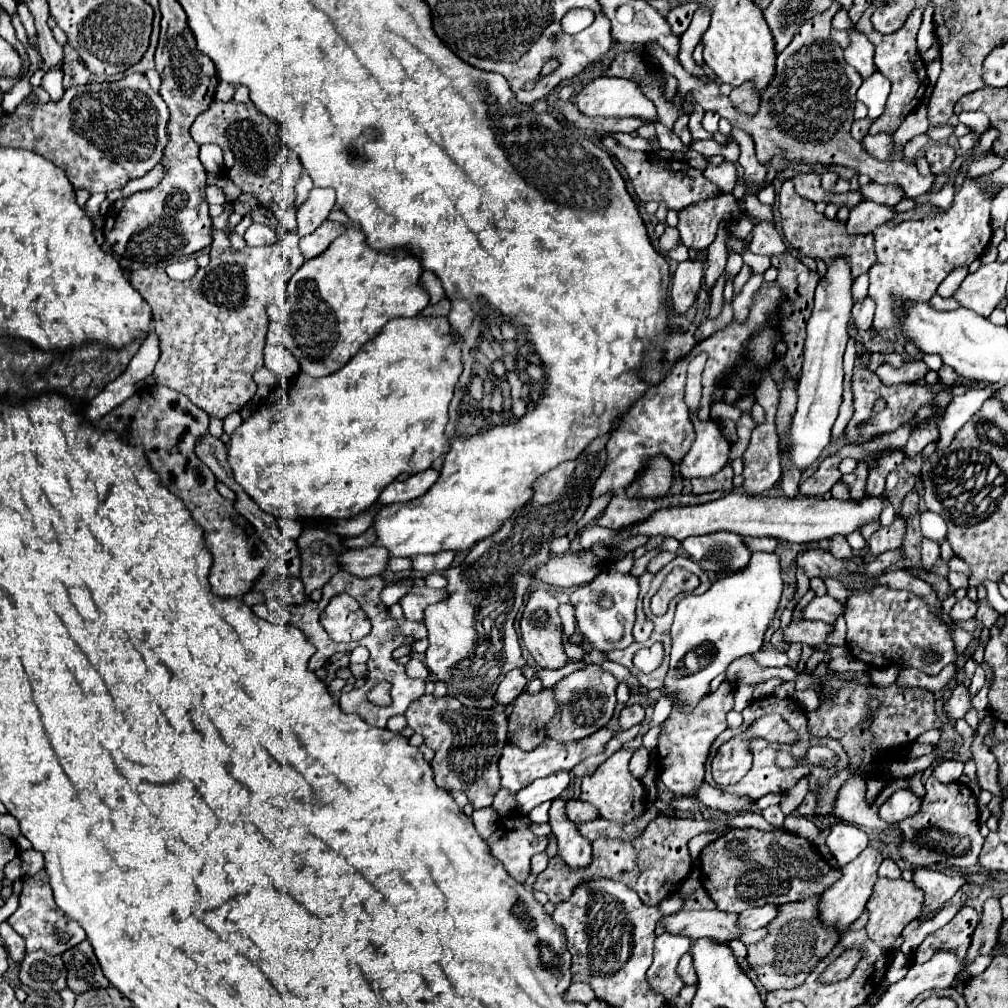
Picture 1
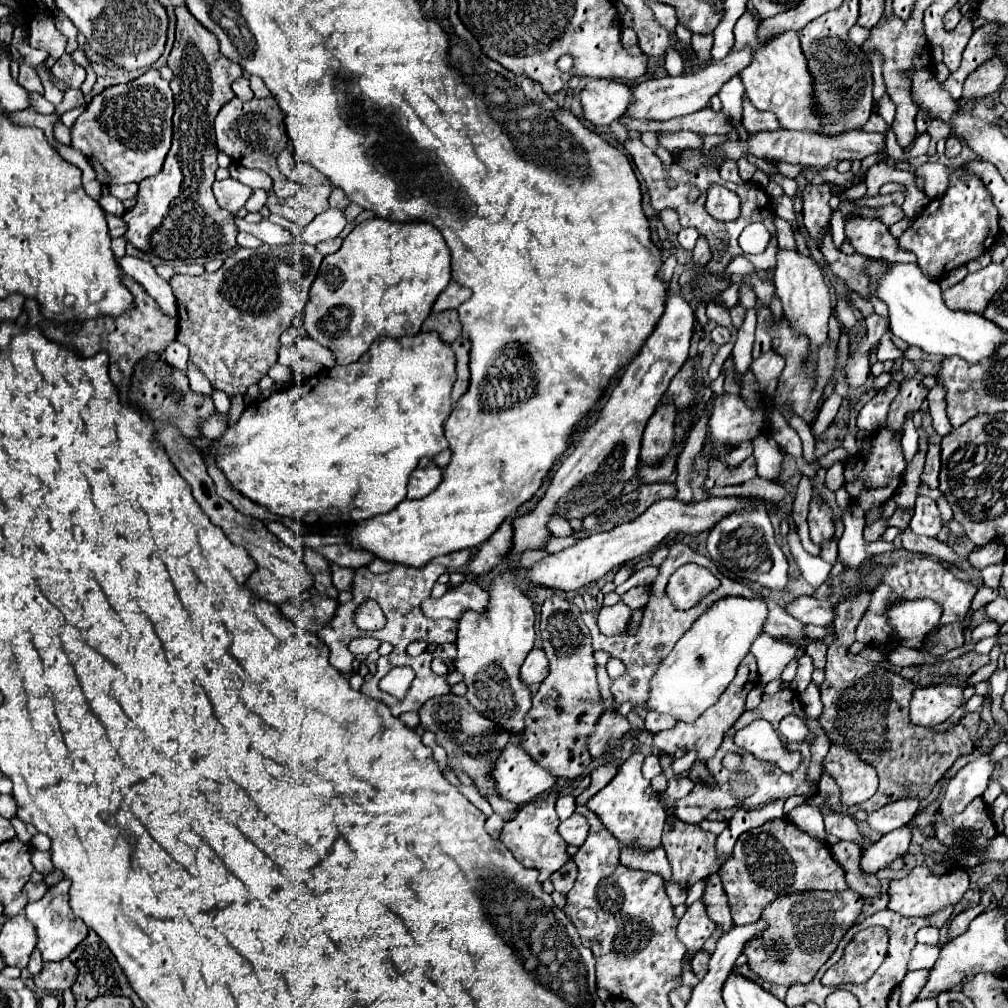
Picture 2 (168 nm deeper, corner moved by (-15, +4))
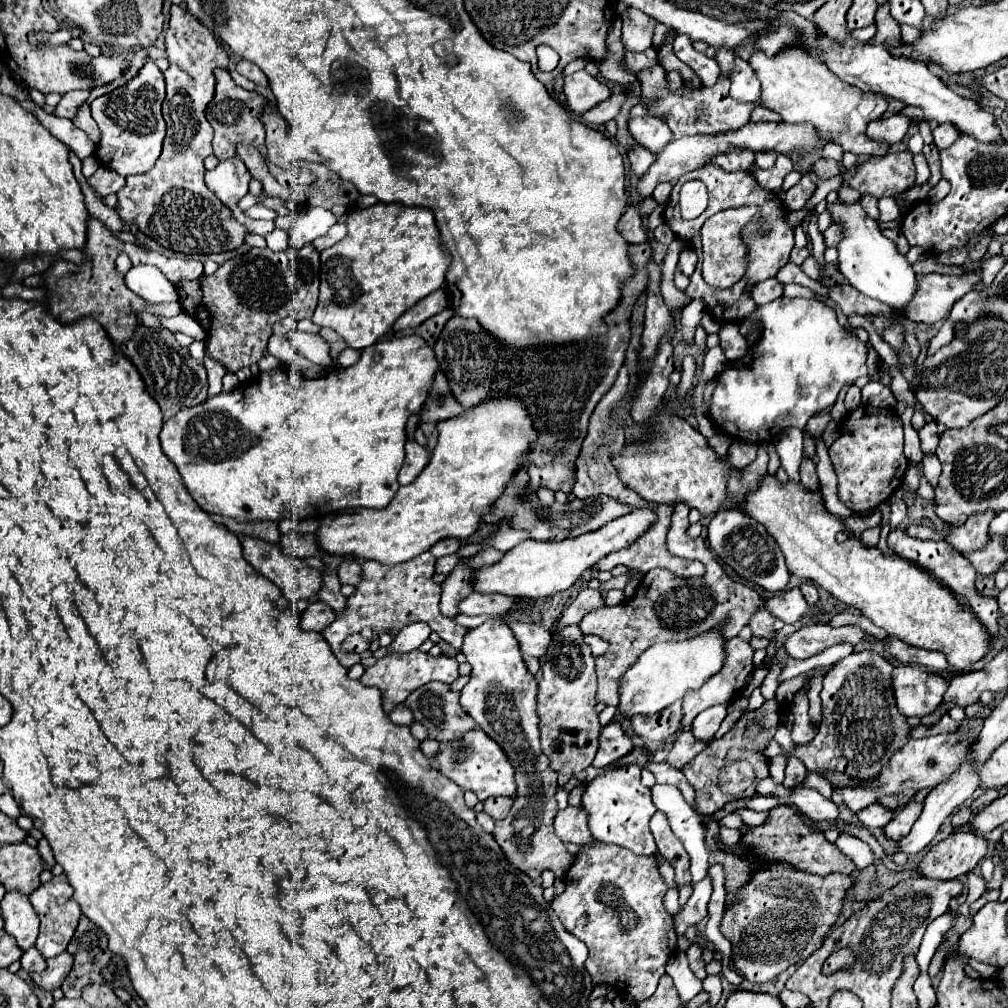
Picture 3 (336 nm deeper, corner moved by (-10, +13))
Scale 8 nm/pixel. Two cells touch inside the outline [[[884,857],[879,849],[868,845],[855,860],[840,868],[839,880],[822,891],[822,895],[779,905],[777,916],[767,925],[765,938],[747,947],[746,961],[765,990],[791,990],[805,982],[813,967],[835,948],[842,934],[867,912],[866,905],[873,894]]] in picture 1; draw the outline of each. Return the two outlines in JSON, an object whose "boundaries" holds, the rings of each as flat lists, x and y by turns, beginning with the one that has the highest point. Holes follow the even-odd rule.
{"boundaries":[[[868,845,855,860,840,868,841,875,837,883,822,891,817,903,817,918,820,919,824,928,837,933,838,939,842,937,845,931,849,930,851,924,858,921,860,916,867,912,866,905,871,899,871,894,873,894,874,886,878,880,879,865,884,857,879,849]],[[819,897,779,905,777,916,767,925,765,938,758,944,747,947,746,961,756,972,759,983,765,990,798,988,805,982,813,967,838,944,838,934,824,928,817,918]]]}

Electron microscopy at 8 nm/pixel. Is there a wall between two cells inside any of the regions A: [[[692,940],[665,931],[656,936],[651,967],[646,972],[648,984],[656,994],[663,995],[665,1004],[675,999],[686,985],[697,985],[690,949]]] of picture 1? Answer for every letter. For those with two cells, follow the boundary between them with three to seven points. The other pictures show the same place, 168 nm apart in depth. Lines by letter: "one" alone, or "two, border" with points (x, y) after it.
A: two, border (689, 952), (687, 951), (678, 960), (676, 965), (676, 974), (685, 985)

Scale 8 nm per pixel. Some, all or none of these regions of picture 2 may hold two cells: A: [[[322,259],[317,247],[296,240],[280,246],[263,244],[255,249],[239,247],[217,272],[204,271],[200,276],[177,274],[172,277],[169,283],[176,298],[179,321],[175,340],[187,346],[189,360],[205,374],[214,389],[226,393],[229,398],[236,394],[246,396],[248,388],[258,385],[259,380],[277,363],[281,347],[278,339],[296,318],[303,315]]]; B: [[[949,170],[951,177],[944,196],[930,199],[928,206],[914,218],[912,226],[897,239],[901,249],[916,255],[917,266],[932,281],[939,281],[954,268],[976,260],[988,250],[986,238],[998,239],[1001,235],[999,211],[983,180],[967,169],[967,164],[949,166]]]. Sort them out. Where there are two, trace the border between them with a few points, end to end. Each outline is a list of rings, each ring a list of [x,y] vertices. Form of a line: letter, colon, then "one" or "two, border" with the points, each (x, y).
A: one
B: one

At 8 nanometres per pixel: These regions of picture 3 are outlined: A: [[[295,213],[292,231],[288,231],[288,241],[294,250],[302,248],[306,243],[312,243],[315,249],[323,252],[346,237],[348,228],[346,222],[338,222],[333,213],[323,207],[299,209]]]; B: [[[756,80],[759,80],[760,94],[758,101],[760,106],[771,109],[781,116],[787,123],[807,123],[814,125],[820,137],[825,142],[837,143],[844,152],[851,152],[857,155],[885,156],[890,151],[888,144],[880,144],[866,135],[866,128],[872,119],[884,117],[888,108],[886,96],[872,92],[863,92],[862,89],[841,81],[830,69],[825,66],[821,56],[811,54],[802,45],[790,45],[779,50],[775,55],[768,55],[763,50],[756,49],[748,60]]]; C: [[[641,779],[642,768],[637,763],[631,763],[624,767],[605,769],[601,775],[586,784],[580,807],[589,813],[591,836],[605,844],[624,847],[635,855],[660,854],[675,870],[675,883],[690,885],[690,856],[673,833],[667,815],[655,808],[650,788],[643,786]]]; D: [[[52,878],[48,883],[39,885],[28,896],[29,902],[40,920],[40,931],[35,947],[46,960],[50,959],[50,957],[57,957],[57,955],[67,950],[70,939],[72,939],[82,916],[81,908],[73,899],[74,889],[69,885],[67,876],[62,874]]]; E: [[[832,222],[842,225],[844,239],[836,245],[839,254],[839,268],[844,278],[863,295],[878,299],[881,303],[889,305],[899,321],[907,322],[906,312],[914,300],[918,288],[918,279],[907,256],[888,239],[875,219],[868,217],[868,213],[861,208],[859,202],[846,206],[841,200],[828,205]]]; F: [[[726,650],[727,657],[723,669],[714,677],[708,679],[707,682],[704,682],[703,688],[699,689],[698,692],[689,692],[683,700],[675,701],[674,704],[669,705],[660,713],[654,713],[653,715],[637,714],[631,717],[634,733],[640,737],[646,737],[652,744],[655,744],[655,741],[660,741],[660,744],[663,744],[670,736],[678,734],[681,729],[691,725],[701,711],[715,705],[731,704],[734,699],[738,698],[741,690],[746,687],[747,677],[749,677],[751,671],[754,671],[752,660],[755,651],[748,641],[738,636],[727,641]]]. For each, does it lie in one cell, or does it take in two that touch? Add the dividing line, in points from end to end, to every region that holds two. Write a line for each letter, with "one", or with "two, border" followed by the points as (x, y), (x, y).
A: two, border (337, 222), (327, 232), (315, 238), (312, 242)
B: one
C: two, border (657, 809), (650, 820), (651, 832), (657, 853)
D: one
E: one
F: two, border (682, 700), (681, 719), (679, 721), (681, 728)

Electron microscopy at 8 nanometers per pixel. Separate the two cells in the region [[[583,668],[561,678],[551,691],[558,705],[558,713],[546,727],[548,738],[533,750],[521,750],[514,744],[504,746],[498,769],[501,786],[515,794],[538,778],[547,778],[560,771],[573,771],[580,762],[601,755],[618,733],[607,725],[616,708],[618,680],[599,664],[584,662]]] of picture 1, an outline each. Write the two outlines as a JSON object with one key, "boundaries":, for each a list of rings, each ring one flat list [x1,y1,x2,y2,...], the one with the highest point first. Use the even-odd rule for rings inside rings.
{"boundaries":[[[584,662,583,668,561,678,551,691,558,705,558,713,546,727,548,738,558,742,581,741,600,728,607,727,616,708,618,680,599,664]],[[603,727,597,730,597,732,590,734,589,737,581,738,581,741,558,742,558,740,547,738,541,742,541,745,528,751,521,750,521,748,518,748,514,744,508,743,504,746,498,763,501,786,515,794,534,780,538,780,538,778,547,778,547,776,560,771,571,772,580,762,584,762,589,757,601,755,605,752,607,743,617,734,615,730]]]}

